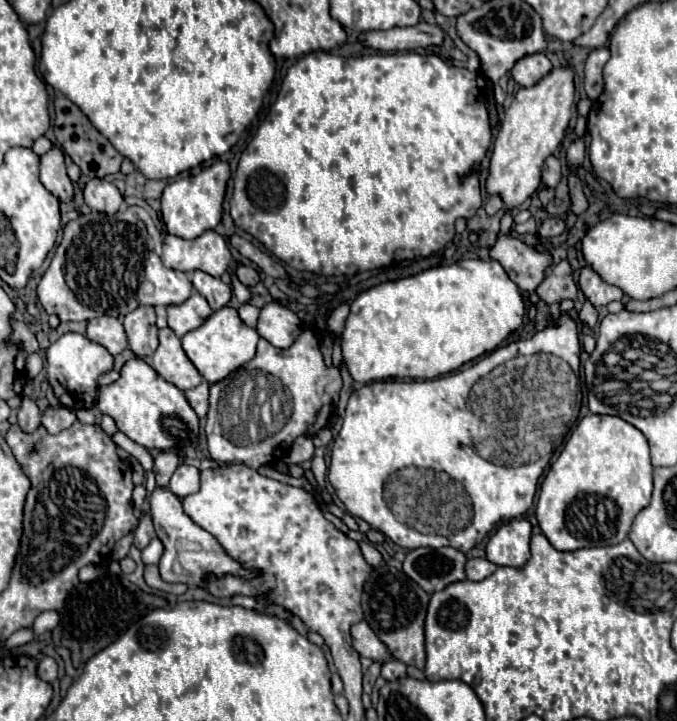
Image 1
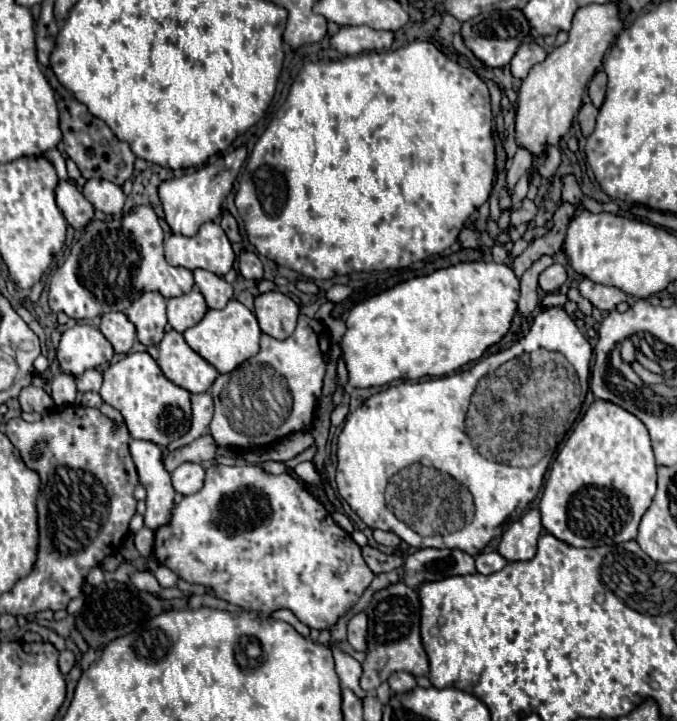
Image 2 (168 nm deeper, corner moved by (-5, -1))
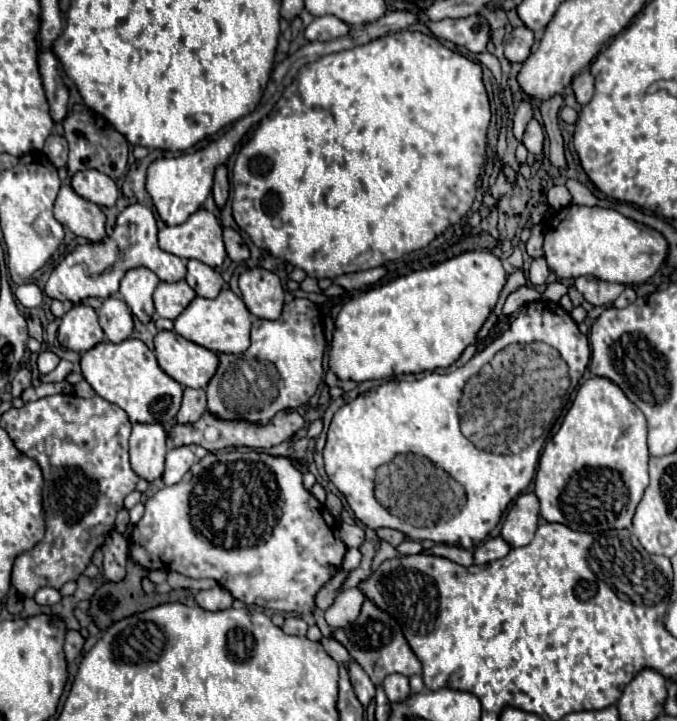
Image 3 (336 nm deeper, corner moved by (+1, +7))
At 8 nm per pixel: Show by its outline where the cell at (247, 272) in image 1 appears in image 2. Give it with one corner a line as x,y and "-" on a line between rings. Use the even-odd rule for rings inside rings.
242,251
240,257
238,257
238,271
242,273
244,279
260,281
262,279
262,261
258,259
256,253

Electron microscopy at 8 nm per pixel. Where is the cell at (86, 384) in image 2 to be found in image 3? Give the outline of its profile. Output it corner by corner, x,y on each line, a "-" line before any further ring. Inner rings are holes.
60,361
58,363
58,367
52,371
52,373
48,373
46,377
42,377
42,381
44,383
56,383
56,381
64,381
72,371
76,369
76,365
74,363
70,363
70,361

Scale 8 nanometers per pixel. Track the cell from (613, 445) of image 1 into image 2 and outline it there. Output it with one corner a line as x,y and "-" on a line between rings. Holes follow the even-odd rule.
596,399
556,455
540,499
542,525
574,547
618,545
636,539
638,523
656,493
656,461
648,429
636,415

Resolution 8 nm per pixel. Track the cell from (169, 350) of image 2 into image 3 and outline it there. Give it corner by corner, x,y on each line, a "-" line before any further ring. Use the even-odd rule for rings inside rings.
158,331
154,353
164,373
192,389
204,389
218,367
218,355
214,351
186,341
176,331

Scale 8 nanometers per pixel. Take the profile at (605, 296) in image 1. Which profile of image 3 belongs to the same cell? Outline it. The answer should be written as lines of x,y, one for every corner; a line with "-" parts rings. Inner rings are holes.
578,277
574,285
584,295
584,299
592,305
612,305
614,299
624,289
624,285
620,283
608,283
596,277

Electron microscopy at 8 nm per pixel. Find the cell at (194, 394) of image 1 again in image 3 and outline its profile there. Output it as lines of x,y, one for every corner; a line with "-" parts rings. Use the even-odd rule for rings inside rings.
184,389
182,407
176,415
176,423
192,425
206,413
206,391
204,389

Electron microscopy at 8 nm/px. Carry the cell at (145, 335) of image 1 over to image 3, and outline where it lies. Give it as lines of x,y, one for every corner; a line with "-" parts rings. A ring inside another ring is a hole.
146,267
128,271
120,281
120,297
140,323
150,323
154,319
156,309
152,293
158,287
158,283
160,279

